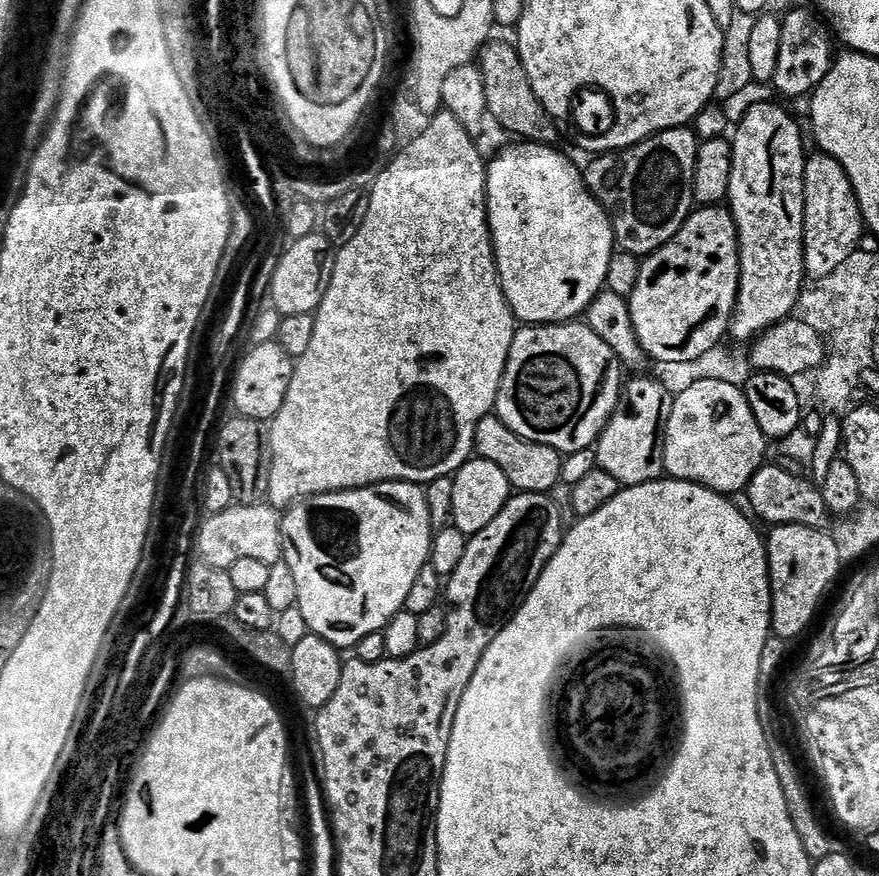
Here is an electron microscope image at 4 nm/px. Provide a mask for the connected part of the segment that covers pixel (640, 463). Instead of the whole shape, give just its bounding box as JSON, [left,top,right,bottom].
[594,374,674,488]

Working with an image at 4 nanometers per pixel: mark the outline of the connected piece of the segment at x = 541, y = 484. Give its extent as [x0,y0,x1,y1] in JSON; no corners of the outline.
[474,414,564,494]

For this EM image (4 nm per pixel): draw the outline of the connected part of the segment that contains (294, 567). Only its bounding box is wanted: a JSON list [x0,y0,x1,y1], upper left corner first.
[280,480,434,650]

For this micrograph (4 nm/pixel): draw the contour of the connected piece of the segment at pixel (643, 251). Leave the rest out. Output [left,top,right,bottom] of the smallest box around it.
[584,127,698,258]

